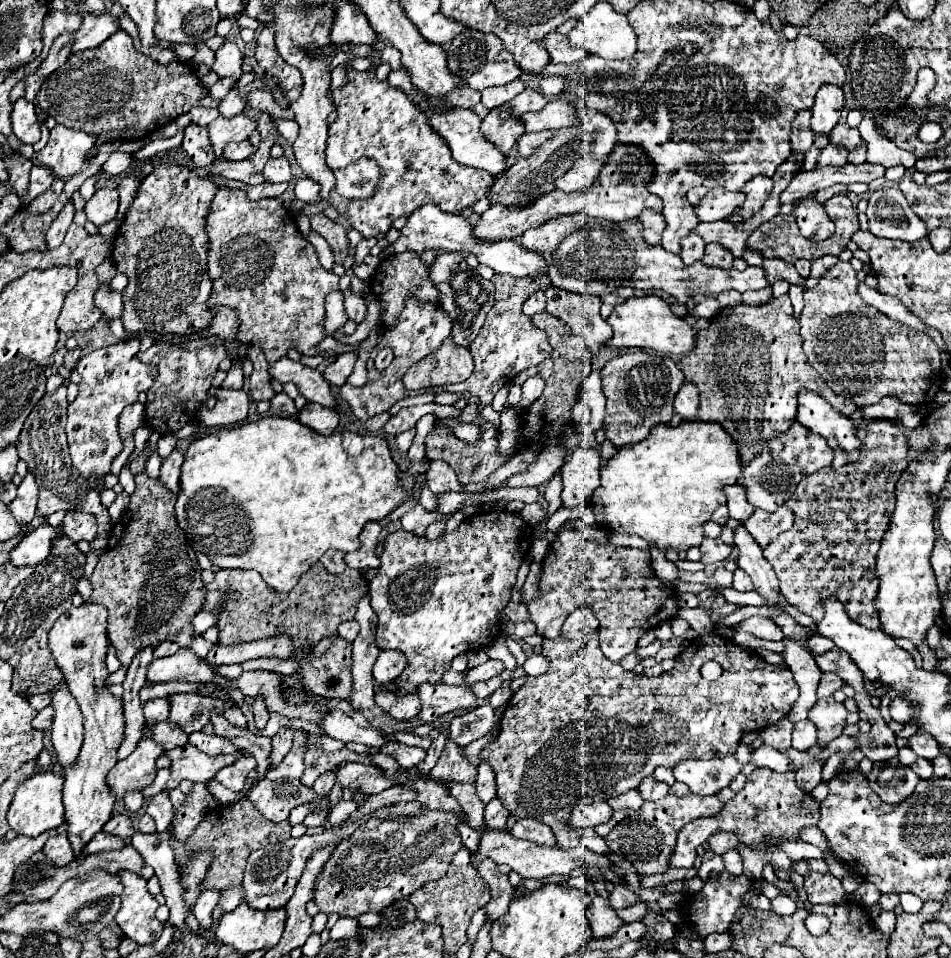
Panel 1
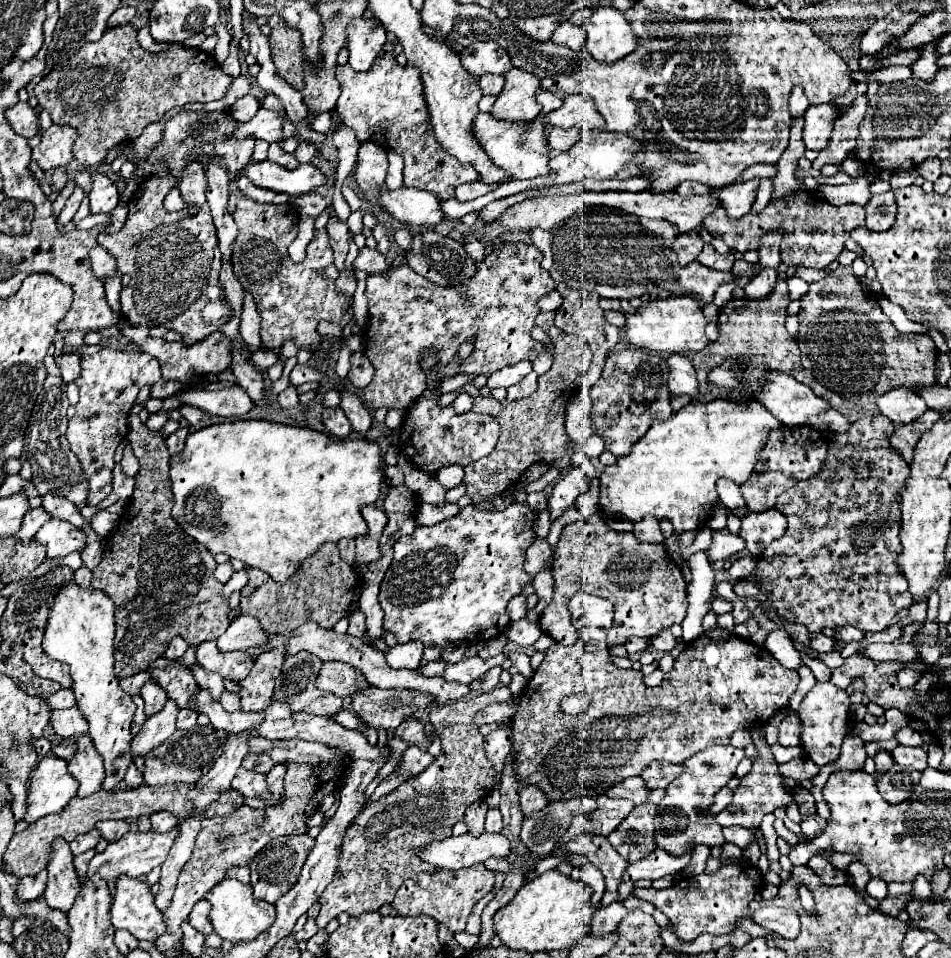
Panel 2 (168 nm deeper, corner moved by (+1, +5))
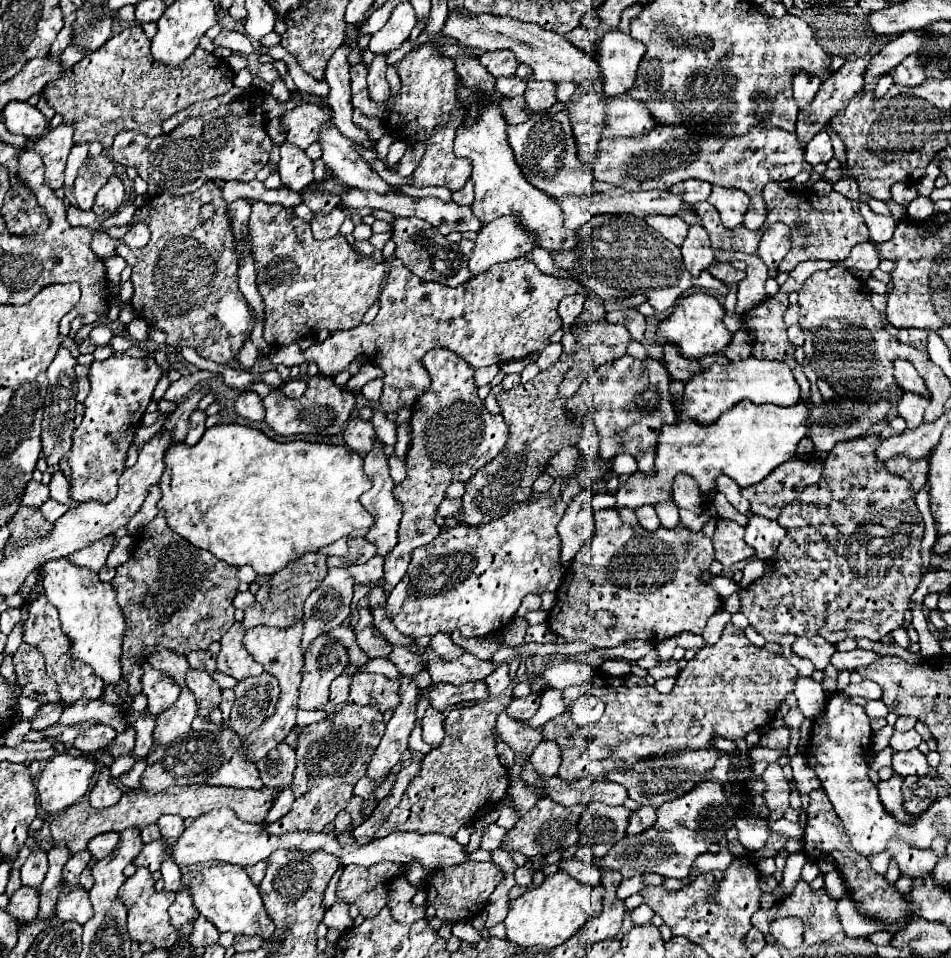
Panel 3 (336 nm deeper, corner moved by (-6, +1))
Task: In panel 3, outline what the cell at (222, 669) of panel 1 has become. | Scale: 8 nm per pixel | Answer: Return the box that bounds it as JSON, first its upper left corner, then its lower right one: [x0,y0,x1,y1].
[299,635,347,709]

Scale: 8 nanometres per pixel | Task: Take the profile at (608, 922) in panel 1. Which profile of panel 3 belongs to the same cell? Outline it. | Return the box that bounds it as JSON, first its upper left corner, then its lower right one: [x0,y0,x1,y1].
[559,857,601,885]

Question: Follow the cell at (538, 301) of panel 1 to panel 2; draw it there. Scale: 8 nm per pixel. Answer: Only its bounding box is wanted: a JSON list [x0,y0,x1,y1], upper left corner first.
[538,291,562,311]

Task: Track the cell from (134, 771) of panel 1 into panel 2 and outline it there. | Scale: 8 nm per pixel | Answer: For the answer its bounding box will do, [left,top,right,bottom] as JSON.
[130,699,180,761]

